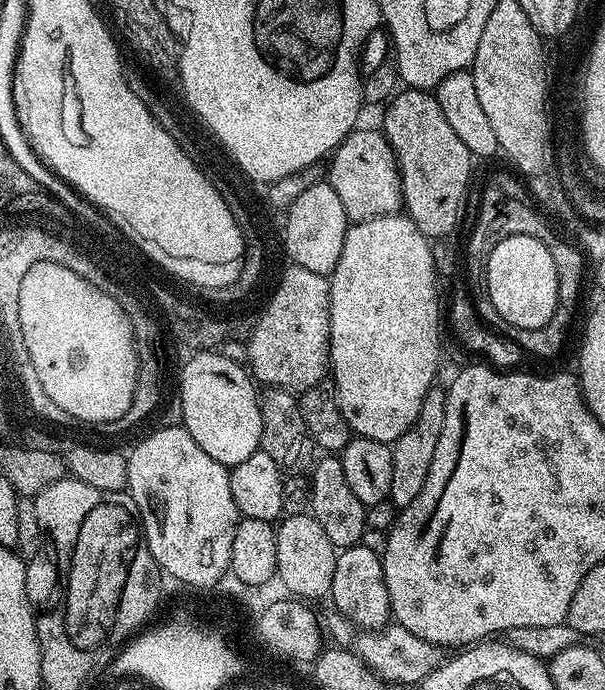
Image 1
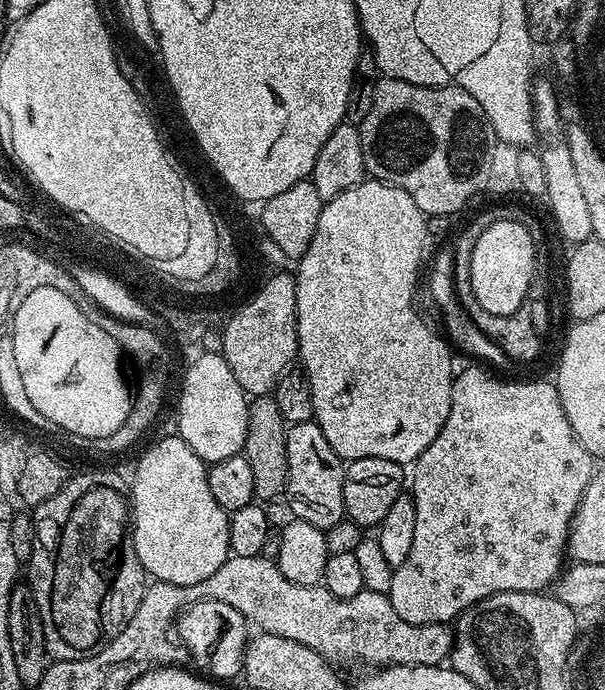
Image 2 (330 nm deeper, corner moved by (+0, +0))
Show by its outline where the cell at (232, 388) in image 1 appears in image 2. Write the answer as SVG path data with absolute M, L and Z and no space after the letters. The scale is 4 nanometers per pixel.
M205 352L198 360L190 364L185 372L183 416L181 423L184 434L180 439L208 464L222 462L222 458L239 456L243 453L248 425L249 397L238 386L234 370L225 362L223 355Z

